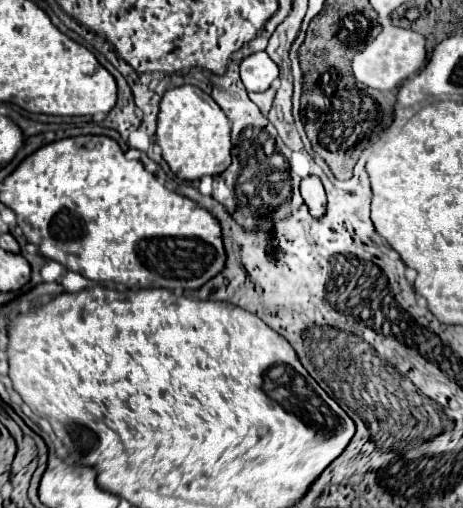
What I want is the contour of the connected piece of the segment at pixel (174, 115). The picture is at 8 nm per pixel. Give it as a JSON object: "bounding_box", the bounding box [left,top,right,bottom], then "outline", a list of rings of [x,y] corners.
{"bounding_box":[155,85,231,181],"outline":[[[181,85],[165,91],[157,115],[155,141],[163,149],[163,159],[179,179],[195,181],[203,175],[219,175],[231,163],[231,127],[223,109],[199,87]]]}

